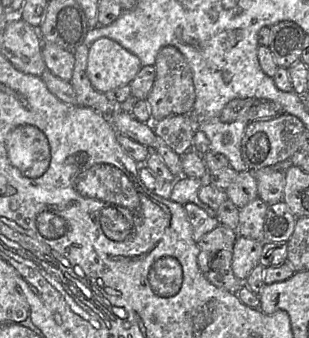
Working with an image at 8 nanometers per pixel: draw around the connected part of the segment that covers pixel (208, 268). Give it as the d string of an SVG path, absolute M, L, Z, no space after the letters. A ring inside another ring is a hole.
M219 224L197 242L197 264L207 280L218 288L236 293L244 286L232 271L233 246L236 233Z

